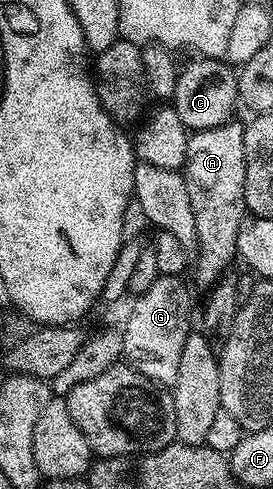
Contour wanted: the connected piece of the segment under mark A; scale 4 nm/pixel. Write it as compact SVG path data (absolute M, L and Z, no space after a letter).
M233 119L225 125L195 130L188 138L186 159L182 168L186 191L190 191L190 207L194 210L194 228L196 235L196 252L194 254L194 269L196 265L196 281L203 287L215 285L218 278L229 272L228 265L237 260L236 244L238 243L238 227L242 227L246 216L244 203L244 184L246 183L246 143L244 142L243 124Z

